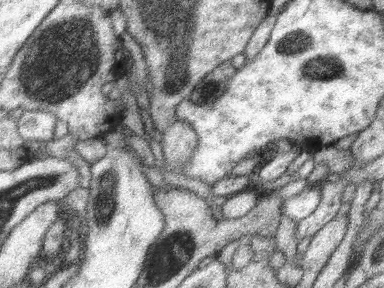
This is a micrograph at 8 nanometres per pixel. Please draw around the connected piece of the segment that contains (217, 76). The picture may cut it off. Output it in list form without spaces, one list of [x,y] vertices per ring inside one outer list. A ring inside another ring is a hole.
[[[227,61],[225,65],[221,65],[213,73],[209,73],[209,77],[205,77],[205,81],[201,81],[197,91],[189,99],[193,103],[201,103],[201,105],[217,103],[217,99],[221,99],[221,95],[227,93],[229,85],[237,73],[239,73],[237,67],[233,67],[233,63]]]

